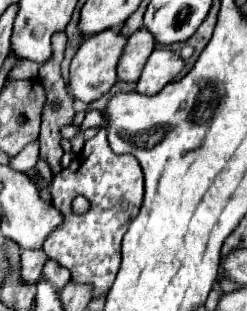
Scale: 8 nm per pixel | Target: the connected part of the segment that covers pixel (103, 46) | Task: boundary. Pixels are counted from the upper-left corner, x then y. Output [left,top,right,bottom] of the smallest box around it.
[68,30,126,104]

